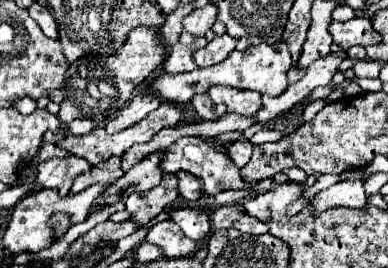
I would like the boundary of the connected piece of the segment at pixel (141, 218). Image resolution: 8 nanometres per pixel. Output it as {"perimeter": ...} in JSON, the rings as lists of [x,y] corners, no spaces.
{"perimeter":[[[163,174],[163,180],[159,186],[151,188],[149,192],[135,192],[127,198],[127,210],[133,214],[133,222],[139,226],[145,226],[149,220],[157,218],[163,210],[167,210],[175,198],[179,196],[177,190],[177,176],[175,174]]]}

